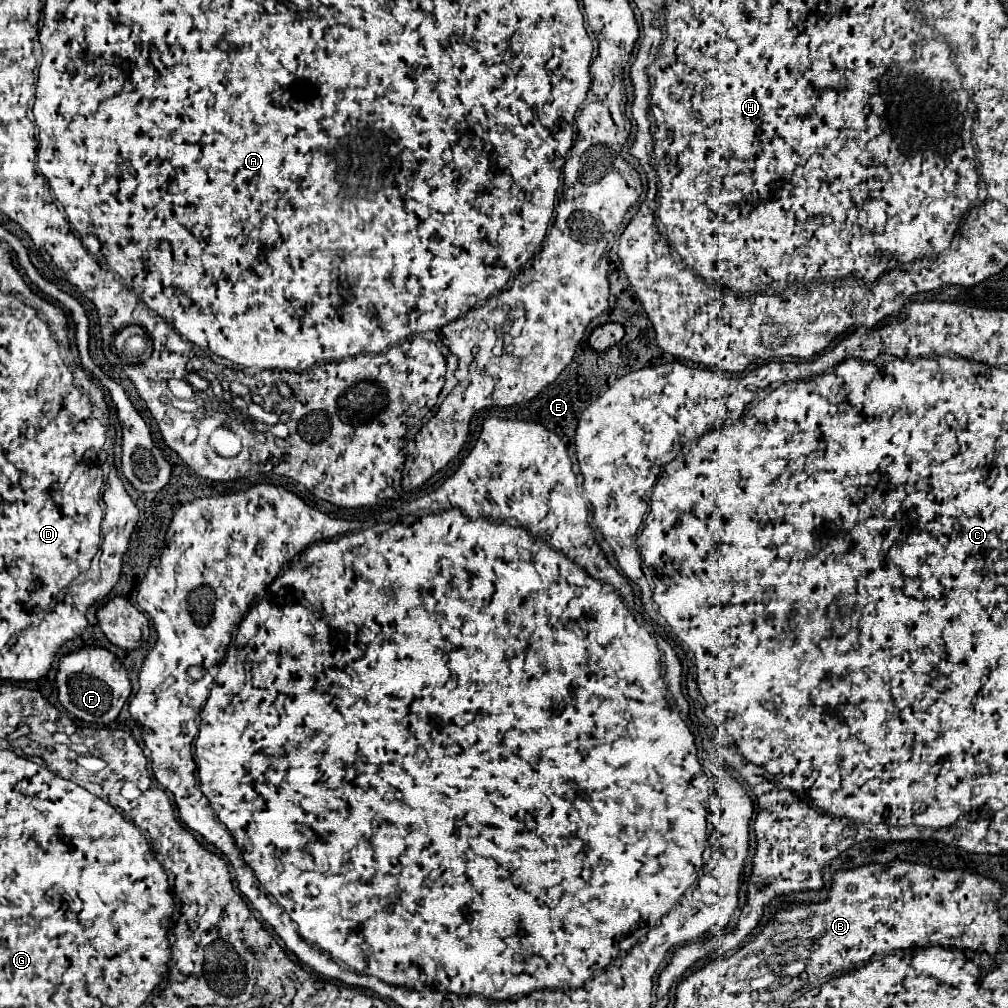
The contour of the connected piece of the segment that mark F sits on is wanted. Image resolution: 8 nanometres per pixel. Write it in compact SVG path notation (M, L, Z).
M81 647L75 653L69 653L61 659L57 671L57 689L61 705L79 721L109 725L113 723L125 701L131 695L131 681L127 677L127 669L121 661L103 647Z

